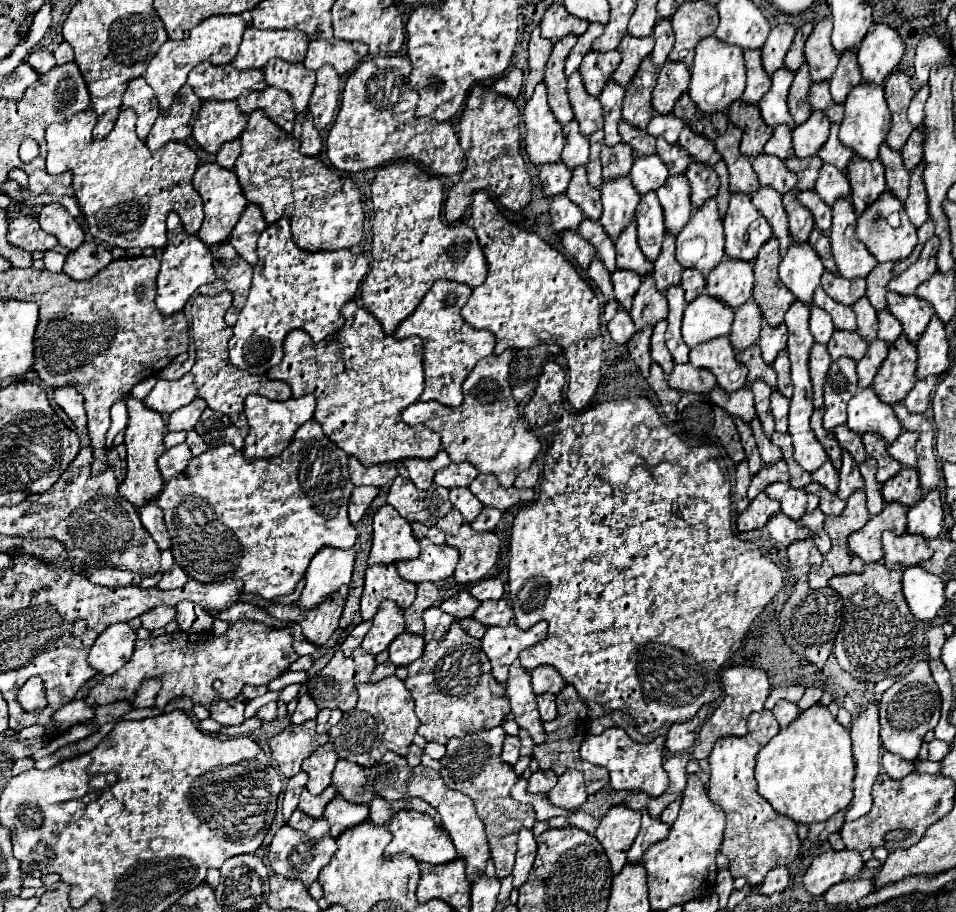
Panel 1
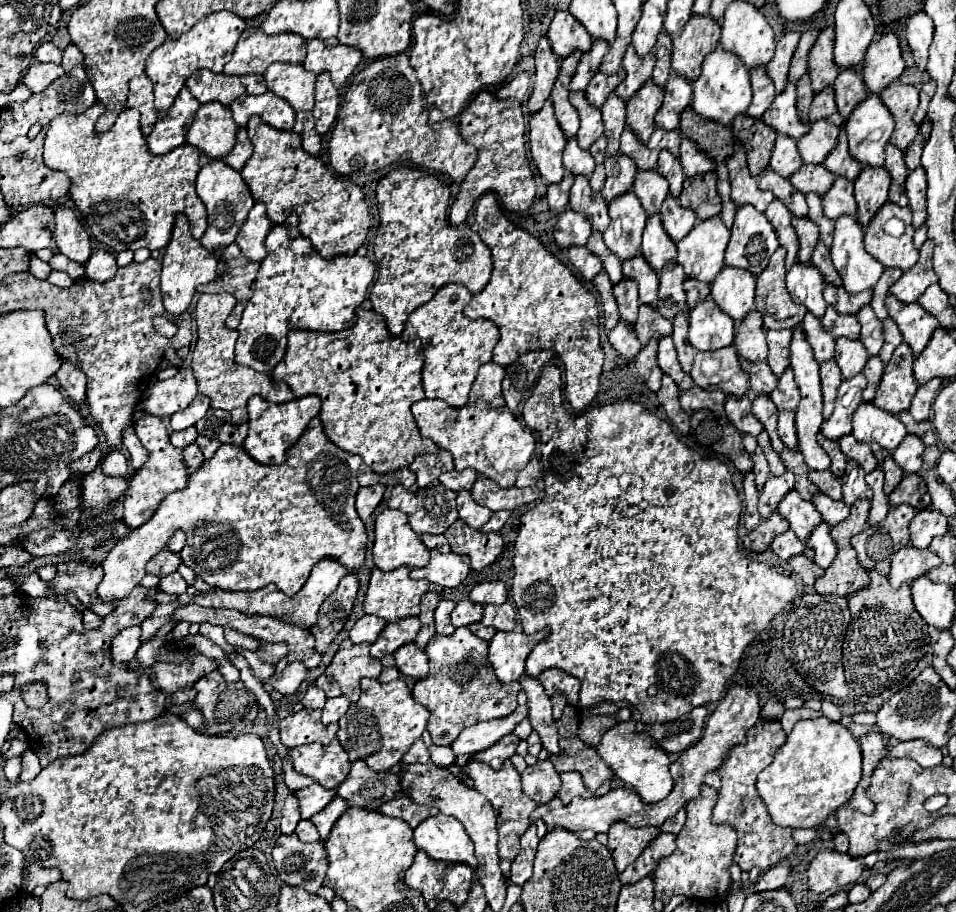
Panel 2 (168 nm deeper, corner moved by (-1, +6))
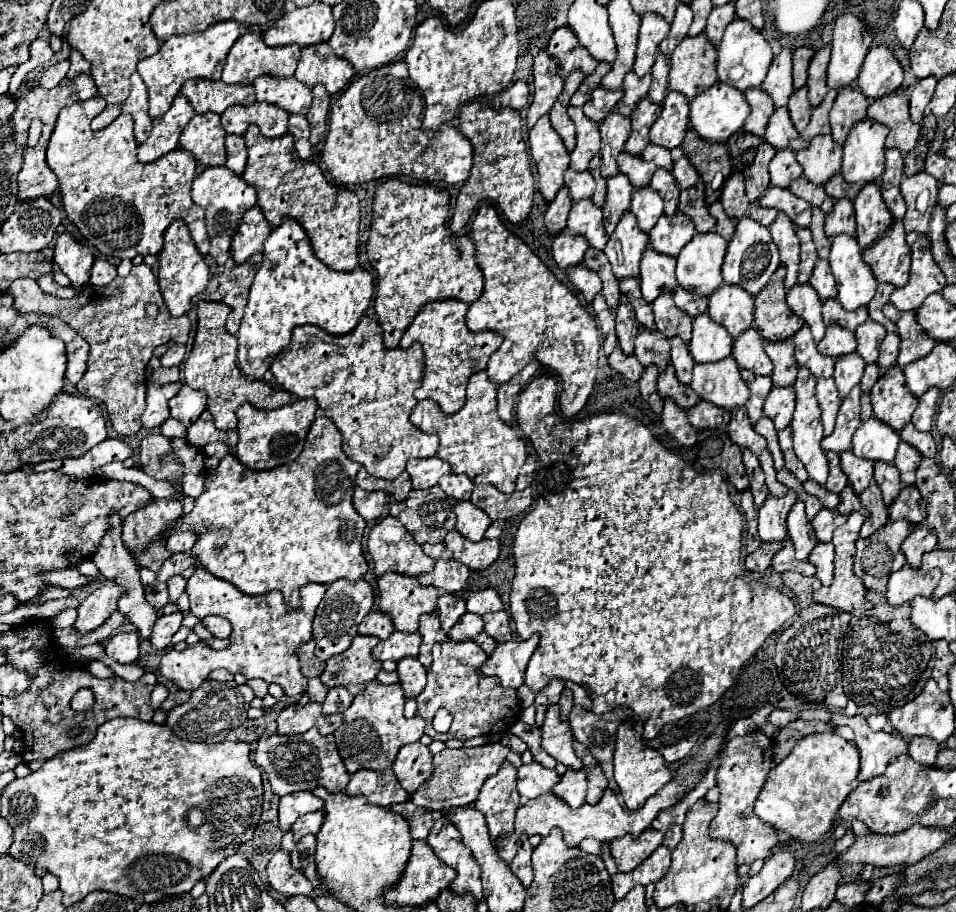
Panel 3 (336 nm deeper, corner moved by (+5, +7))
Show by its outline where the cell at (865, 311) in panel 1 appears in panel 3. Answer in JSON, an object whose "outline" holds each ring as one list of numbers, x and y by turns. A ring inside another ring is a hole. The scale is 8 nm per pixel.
{"outline":[[866,321,856,329,856,341,858,349,856,353,866,361,866,363,876,363,878,359,878,349,882,339,886,337,886,329,874,321]]}

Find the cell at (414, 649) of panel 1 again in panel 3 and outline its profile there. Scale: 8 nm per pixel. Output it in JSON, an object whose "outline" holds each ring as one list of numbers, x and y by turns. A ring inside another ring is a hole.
{"outline":[[412,657,398,661,398,675,406,697,418,697,418,693,422,693,422,689,426,687,426,669]]}

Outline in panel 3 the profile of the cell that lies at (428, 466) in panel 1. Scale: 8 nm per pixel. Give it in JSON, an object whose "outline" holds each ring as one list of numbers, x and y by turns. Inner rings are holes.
{"outline":[[428,457,428,459,410,459,406,471,412,477,414,489,430,489,438,485,438,479,442,475,450,473,450,465,442,461,440,457]]}

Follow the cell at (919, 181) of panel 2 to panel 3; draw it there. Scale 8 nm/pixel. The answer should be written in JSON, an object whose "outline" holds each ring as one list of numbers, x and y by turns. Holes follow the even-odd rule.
{"outline":[[920,171,914,177,904,177,902,181,902,197,906,201,906,215,902,219,906,233,916,231,928,235,930,215,938,202,938,181]]}

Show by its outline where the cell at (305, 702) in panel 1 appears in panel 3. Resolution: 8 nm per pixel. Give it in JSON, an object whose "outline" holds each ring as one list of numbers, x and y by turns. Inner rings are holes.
{"outline":[[314,677,314,679,310,679,308,681,308,697,310,697,310,701,318,701,318,703,322,703,324,701,324,697,326,697,326,691,328,691,328,687,318,679,318,677]]}

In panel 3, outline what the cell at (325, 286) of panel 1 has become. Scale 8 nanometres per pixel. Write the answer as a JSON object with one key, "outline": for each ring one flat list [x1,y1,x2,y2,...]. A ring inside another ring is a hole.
{"outline":[[288,219,264,243,264,261,254,277,238,331,238,361,244,375,264,377,272,359,290,343,296,325,316,325,330,335,350,333,374,295,372,275,364,269,340,273,328,269,312,251,302,225]]}

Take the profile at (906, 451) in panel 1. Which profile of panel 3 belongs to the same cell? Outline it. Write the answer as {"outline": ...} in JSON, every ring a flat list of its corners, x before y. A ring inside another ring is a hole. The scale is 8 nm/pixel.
{"outline":[[902,441,900,447,898,447,894,465,900,469,900,473,902,473,902,483,904,483,904,485,912,485,912,483,914,483,914,477,916,477,916,471,918,471,920,461,922,461,922,455,920,455,914,447,910,447,910,445,906,445,906,443]]}

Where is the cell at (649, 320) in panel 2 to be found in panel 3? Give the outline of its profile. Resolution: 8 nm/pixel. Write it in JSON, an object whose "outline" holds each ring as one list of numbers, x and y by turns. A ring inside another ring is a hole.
{"outline":[[640,329,636,335,636,359,640,365,650,367,656,365,660,371,664,371,670,363,670,341,662,333,650,333,648,329]]}

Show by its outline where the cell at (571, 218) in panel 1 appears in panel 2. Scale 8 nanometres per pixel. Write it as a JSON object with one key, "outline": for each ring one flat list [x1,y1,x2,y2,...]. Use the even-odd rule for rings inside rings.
{"outline":[[572,208,564,210,564,214,558,214,554,226,554,238,560,248,584,246,588,242,590,232,592,226,588,226,588,218,584,218,584,214,576,214]]}

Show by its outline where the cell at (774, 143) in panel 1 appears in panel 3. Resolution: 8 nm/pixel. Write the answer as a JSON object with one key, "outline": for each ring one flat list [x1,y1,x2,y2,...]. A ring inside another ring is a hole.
{"outline":[[782,149,776,153,776,157,770,161,770,183,788,189,792,181,802,177,802,167,796,161,796,155,792,149]]}

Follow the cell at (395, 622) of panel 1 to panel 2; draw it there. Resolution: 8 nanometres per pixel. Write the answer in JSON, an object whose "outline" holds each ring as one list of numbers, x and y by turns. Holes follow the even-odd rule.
{"outline":[[402,618,400,622,388,622,380,632,380,638,370,644,370,654,374,658,382,658,386,654,394,654,402,644,414,642,420,630,418,618]]}

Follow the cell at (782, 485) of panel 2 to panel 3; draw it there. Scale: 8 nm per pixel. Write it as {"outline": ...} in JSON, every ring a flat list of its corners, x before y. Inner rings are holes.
{"outline":[[790,491,782,499,774,499,768,495,764,505,758,509,758,535,762,543,772,541,786,541,788,529,786,529,786,517,796,503,796,493]]}

